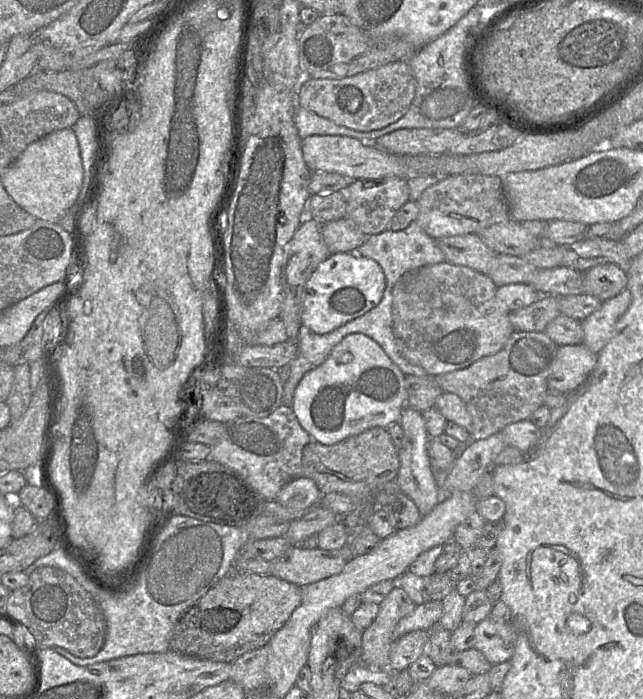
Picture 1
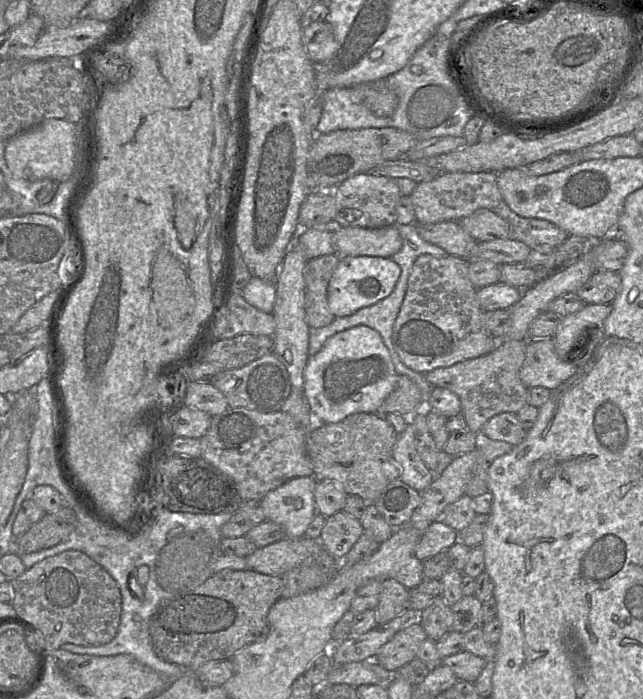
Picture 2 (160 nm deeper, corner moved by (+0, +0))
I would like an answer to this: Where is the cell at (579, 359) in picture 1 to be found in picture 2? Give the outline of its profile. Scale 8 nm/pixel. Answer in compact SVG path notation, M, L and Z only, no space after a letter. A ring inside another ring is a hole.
M552 338L529 340L520 369L520 379L525 387L545 387L554 390L572 377L578 366L560 358Z

